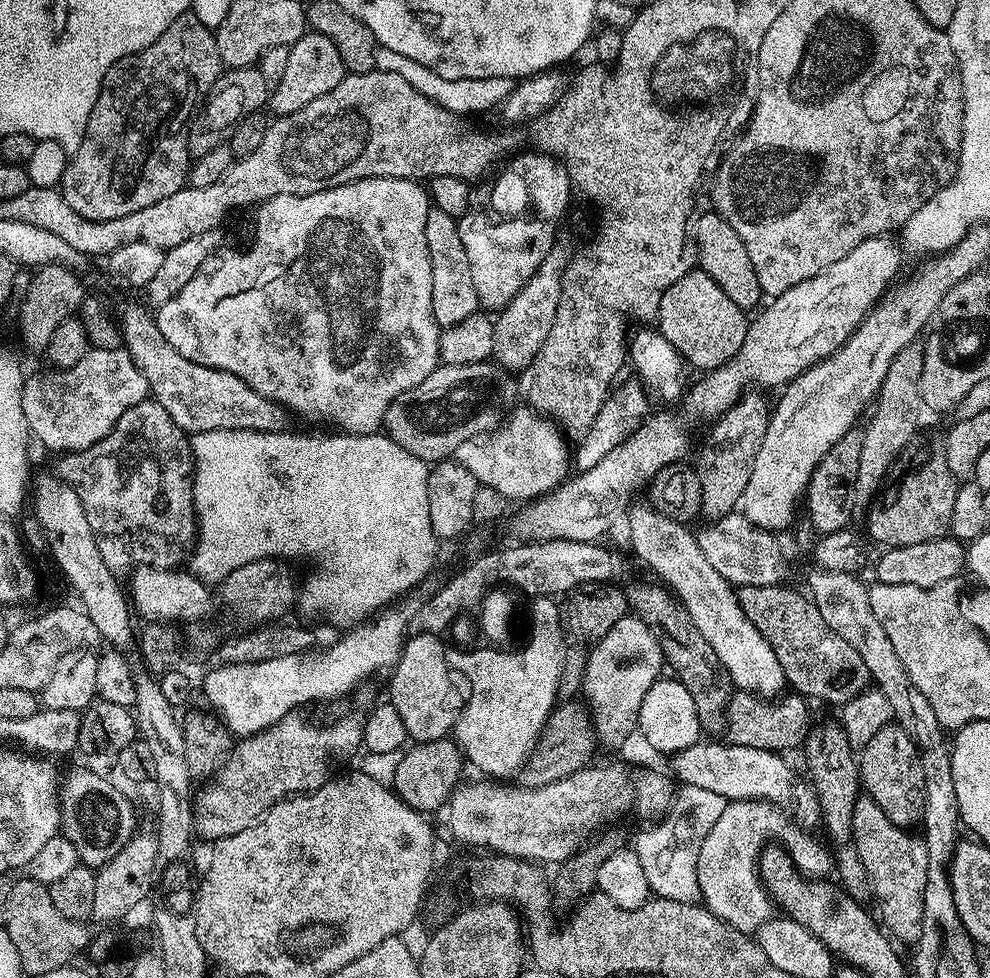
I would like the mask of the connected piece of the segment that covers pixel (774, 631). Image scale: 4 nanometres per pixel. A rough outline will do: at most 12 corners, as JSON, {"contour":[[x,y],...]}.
{"contour":[[803,591],[736,597],[785,681],[843,706],[870,687],[866,662]]}

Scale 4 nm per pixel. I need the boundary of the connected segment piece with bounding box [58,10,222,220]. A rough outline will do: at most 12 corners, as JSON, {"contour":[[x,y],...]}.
{"contour":[[190,10],[102,78],[58,185],[90,220],[185,187],[220,75]]}

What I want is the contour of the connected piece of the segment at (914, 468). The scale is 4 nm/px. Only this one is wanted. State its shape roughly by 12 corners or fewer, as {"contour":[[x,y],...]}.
{"contour":[[943,439],[895,469],[866,513],[885,549],[952,526],[958,481]]}

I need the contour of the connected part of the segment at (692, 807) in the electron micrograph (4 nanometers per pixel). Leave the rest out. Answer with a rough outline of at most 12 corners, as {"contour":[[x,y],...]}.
{"contour":[[685,784],[634,850],[659,899],[700,900],[700,847],[727,805]]}

